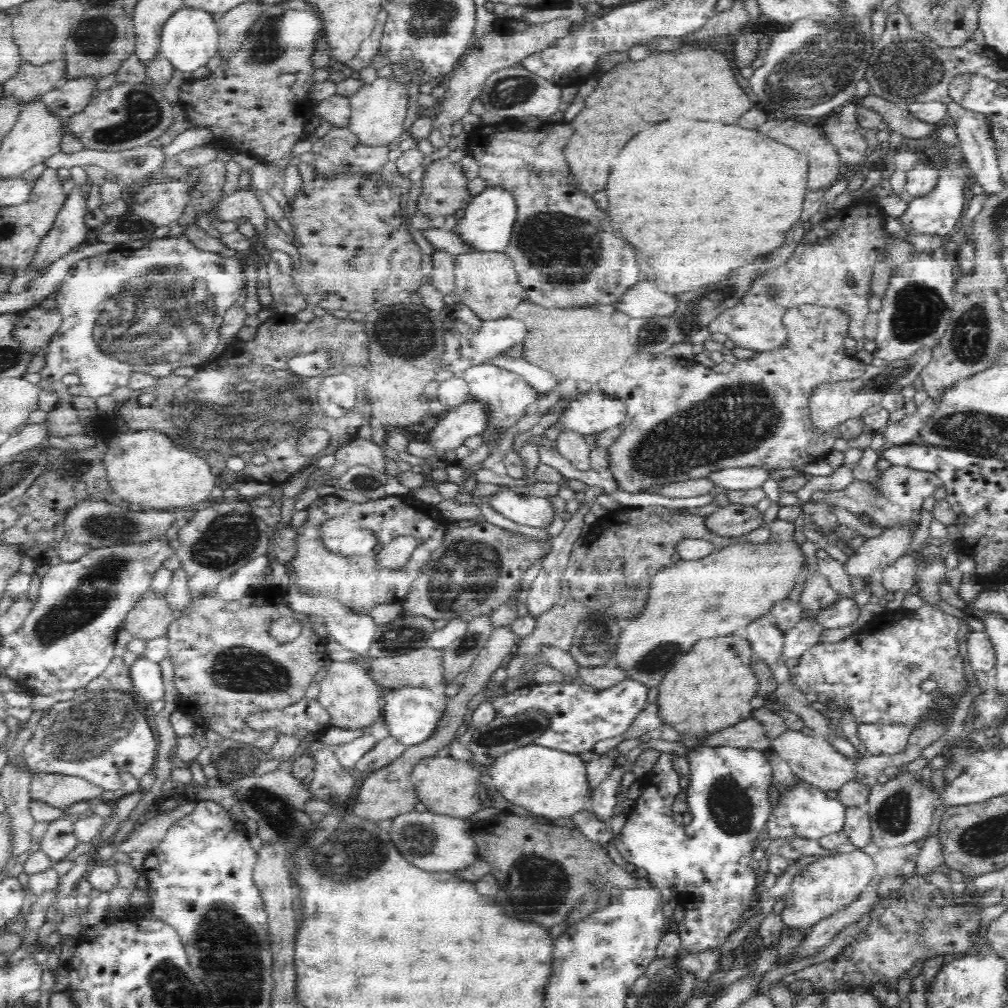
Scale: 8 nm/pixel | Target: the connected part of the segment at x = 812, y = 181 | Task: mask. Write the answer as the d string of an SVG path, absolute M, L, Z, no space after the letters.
M792 118L778 119L772 122L772 119L768 119L768 122L764 122L758 130L762 134L768 135L770 138L791 146L806 155L808 161L808 180L806 180L806 184L808 184L808 190L810 191L818 191L824 186L830 187L844 171L838 151L821 132L817 122L796 122Z

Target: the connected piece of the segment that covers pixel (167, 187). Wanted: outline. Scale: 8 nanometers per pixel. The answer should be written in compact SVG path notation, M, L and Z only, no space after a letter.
M171 180L167 183L156 183L146 186L138 196L129 209L135 215L140 216L140 219L147 220L149 226L159 230L160 228L170 228L177 224L179 216L183 214L186 204L189 202L187 194L187 186L182 181Z

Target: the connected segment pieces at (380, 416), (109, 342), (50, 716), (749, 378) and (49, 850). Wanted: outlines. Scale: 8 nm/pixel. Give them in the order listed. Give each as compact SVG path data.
M442 334L442 340L438 340L436 348L428 350L426 354L422 354L418 358L392 356L392 354L386 354L380 344L370 344L368 354L371 373L369 381L361 389L361 394L370 403L371 416L377 418L382 425L416 426L416 423L428 424L432 414L429 409L430 400L424 394L424 388L429 381L436 378L444 352L444 334Z
M180 237L160 238L160 240L154 240L154 242L150 242L150 244L138 249L127 249L123 252L112 250L99 256L84 258L84 260L80 260L76 264L69 277L60 284L56 294L53 295L53 300L56 301L57 307L61 310L63 321L60 328L51 337L49 351L46 355L47 363L39 374L43 379L51 382L61 380L66 374L76 374L80 378L80 383L69 386L69 393L98 398L112 393L113 390L120 388L120 386L127 386L128 382L130 382L130 374L136 372L136 370L162 378L162 376L170 376L174 372L174 368L180 368L180 366L200 368L196 364L208 360L209 356L215 351L216 346L219 345L218 330L223 322L225 312L235 305L238 296L243 295L244 286L245 276L243 275L242 259L224 257L215 252L200 250L192 246L192 244L187 244L187 241Z
M81 687L76 691L76 695L71 697L70 700L64 700L54 704L50 709L47 709L40 722L36 724L32 729L34 731L32 738L28 740L26 746L24 746L24 762L27 768L30 769L32 774L65 774L66 776L72 775L75 777L80 777L86 779L90 784L96 786L98 789L105 790L115 790L121 787L124 782L124 776L128 773L132 778L140 780L144 774L146 774L156 761L156 753L160 745L158 738L154 736L152 732L152 726L149 724L150 712L144 711L138 704L136 700L132 697L132 691L124 690L114 690L112 688L105 688L104 691L90 691L86 687Z
M800 305L790 310L783 316L783 323L787 330L787 338L781 347L774 347L771 350L756 351L753 358L737 359L731 358L732 368L726 373L714 373L712 369L702 365L701 363L681 361L675 356L667 354L646 356L646 354L634 354L626 366L620 372L614 372L610 376L606 376L604 380L600 380L599 388L610 396L619 396L623 398L625 404L628 405L628 414L626 415L624 430L608 448L609 450L609 470L613 477L617 480L617 488L628 491L629 493L640 493L643 489L656 484L667 484L672 482L684 482L690 478L704 478L708 472L714 470L722 470L724 468L740 466L744 467L760 467L774 475L787 473L801 469L804 464L814 464L817 459L824 459L826 454L834 448L834 442L841 437L842 423L836 426L828 426L828 430L819 428L818 423L811 417L811 398L814 391L820 385L827 383L835 383L836 381L855 381L860 378L867 365L846 354L846 346L844 339L849 336L849 322L851 316L838 308L818 305Z
M58 820L58 822L48 824L39 842L38 851L42 851L51 860L63 858L78 844L72 831L73 822L71 820Z

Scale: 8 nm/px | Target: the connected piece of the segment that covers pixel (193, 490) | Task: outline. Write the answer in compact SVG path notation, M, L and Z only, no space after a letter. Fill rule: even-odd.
M129 430L112 437L104 454L104 466L115 497L135 508L182 510L184 506L211 498L213 488L219 483L217 474L202 458L176 446L165 434L151 430Z

